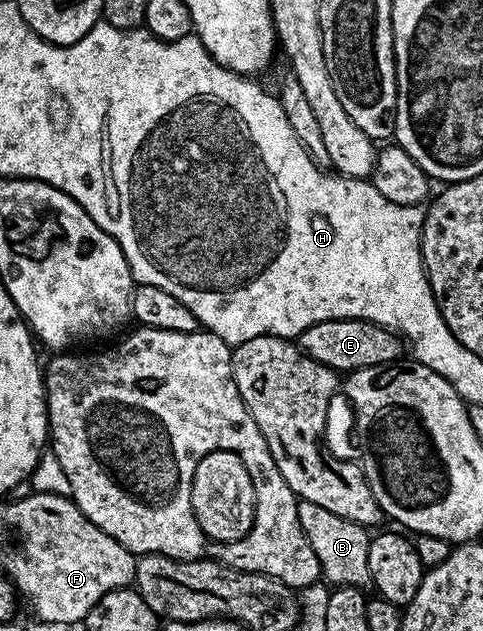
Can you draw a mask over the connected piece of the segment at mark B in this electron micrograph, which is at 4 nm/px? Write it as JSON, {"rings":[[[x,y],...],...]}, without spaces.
{"rings":[[[300,501],[299,504],[299,519],[313,552],[317,552],[322,577],[328,578],[326,581],[332,587],[358,586],[367,588],[372,585],[371,573],[369,572],[371,538],[364,527],[345,520],[317,504],[304,501]]]}

